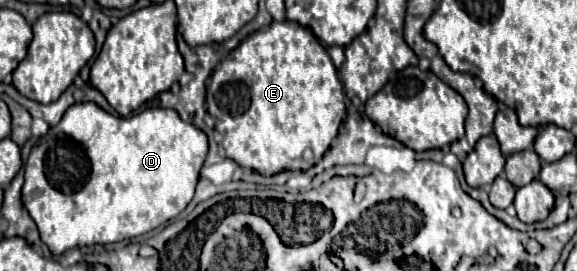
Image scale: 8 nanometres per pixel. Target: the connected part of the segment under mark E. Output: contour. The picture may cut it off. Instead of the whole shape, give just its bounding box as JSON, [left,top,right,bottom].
[207,20,347,176]

